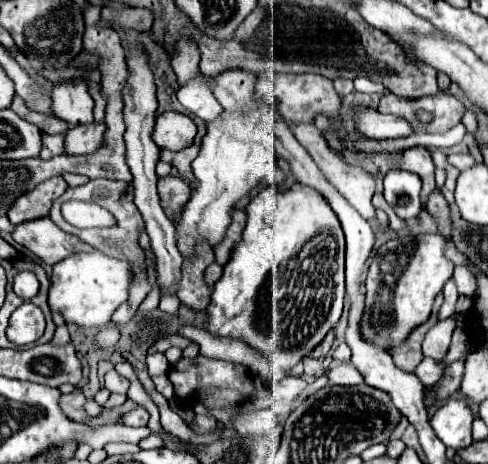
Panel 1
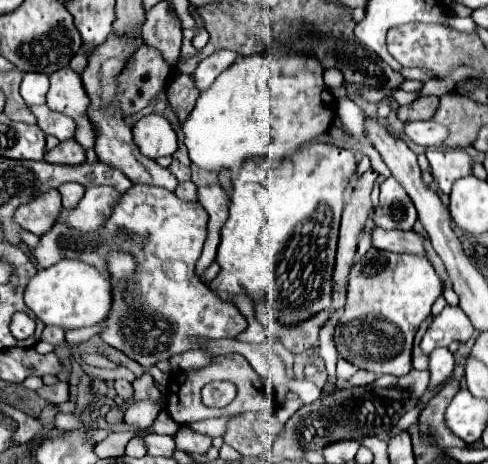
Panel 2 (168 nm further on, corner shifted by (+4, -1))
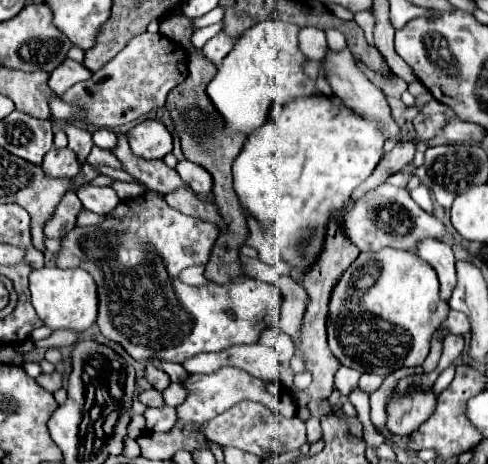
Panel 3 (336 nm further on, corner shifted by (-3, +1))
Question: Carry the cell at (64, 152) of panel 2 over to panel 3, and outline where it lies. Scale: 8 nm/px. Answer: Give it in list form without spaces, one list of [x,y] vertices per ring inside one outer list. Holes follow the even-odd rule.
[[[51,149],[47,157],[43,159],[43,173],[47,177],[75,177],[81,169],[77,157],[71,153],[71,149]]]

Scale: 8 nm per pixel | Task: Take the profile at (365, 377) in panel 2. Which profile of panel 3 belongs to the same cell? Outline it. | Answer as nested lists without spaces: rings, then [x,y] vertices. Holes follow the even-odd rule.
[[[365,373],[365,375],[361,375],[361,379],[359,379],[359,387],[361,387],[361,391],[367,393],[367,395],[371,395],[381,383],[383,383],[383,377],[373,375],[373,373]]]

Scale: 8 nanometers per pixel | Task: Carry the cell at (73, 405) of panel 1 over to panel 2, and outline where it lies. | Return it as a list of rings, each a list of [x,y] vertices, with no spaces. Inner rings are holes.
[[[58,381],[56,385],[44,385],[40,391],[38,391],[38,395],[42,397],[42,399],[46,399],[48,403],[52,403],[52,405],[60,405],[60,403],[66,403],[66,401],[70,401],[70,387],[68,387],[68,383],[62,383],[62,381]]]

